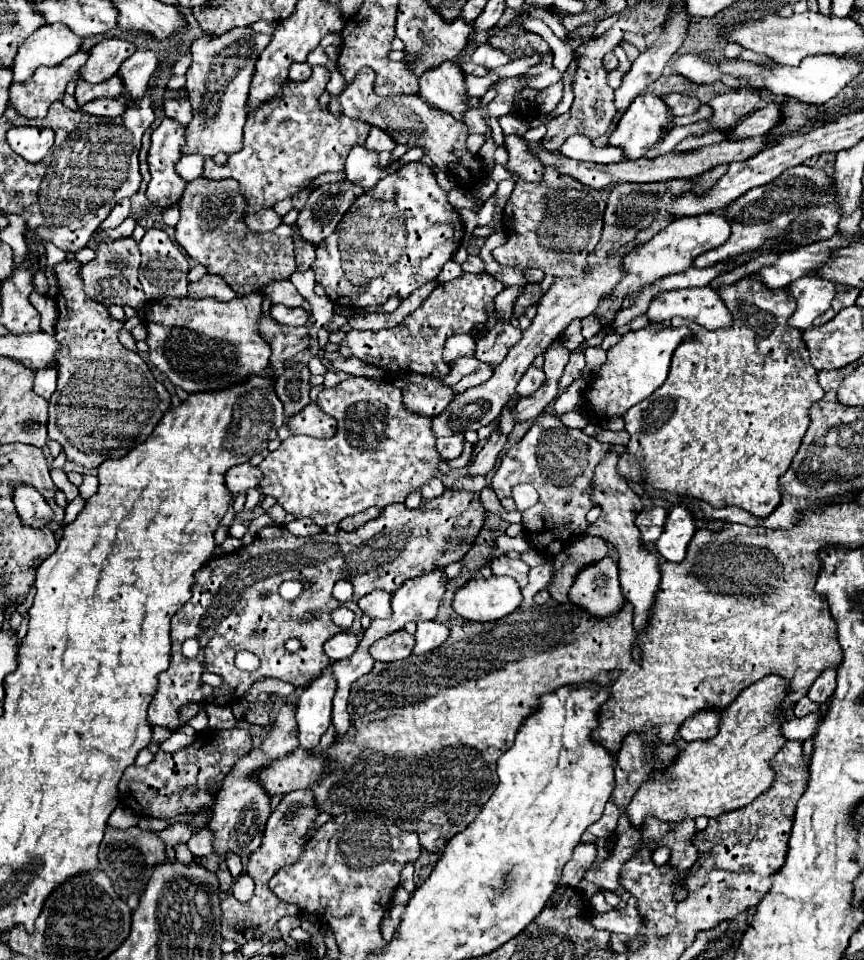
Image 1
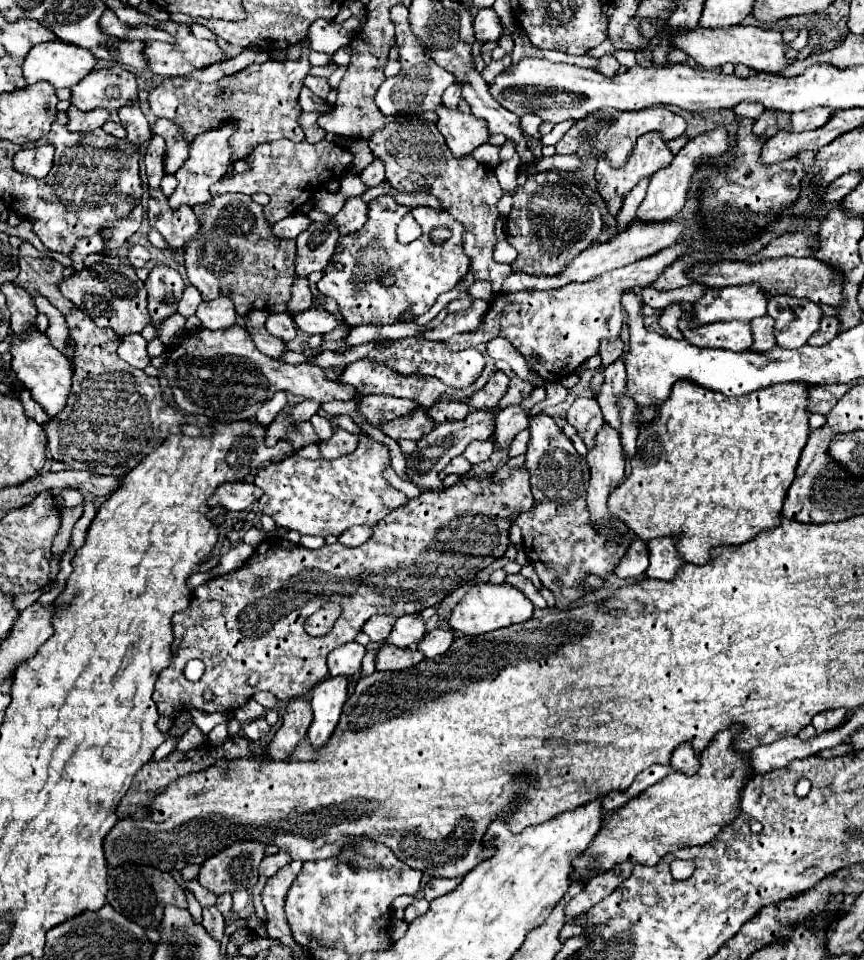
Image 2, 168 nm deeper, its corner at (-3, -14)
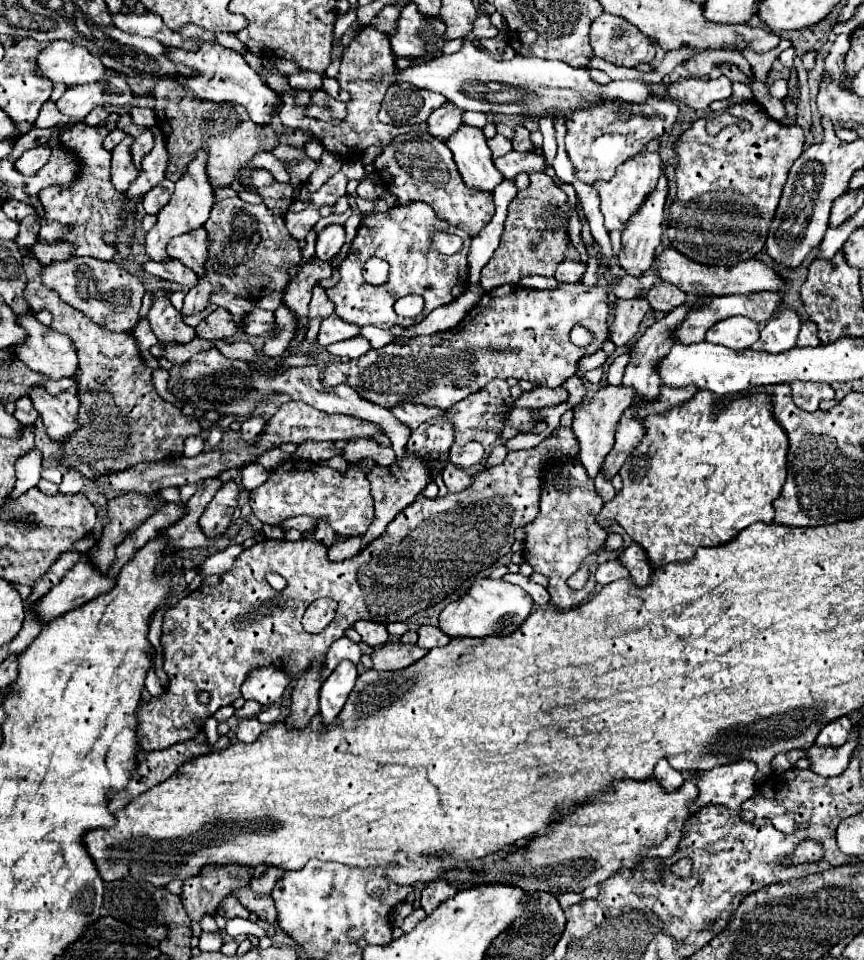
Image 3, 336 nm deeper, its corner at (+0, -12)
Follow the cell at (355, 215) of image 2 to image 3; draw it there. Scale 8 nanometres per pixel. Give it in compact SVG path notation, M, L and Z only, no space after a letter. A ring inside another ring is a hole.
M342 224L326 226L316 240L316 256L330 262L338 254L338 250L344 246L344 240L346 240L346 230Z

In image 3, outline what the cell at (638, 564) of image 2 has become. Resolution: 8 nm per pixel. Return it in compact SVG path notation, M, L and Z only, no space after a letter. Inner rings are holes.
M618 558L600 564L596 570L596 582L602 586L606 586L614 580L620 580L620 578L630 578L630 572L626 570L626 566Z

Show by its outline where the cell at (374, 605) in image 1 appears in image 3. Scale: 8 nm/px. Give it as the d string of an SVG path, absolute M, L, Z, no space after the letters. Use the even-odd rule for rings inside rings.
M358 620L354 626L352 626L360 636L362 640L376 648L376 646L382 646L386 640L388 640L388 630L386 630L386 624L382 622L370 622L370 620Z

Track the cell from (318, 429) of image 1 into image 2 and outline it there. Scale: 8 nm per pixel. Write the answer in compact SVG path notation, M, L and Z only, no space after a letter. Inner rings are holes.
M335 430L331 440L319 444L319 450L321 450L323 458L333 460L333 458L341 458L345 454L351 454L357 448L357 442L359 442L357 434L349 434L347 430Z

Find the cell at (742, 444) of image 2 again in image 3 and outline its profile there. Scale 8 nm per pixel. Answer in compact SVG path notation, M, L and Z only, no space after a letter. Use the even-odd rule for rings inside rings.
M698 390L682 406L648 416L642 444L618 472L624 486L604 504L598 522L618 522L634 542L642 544L654 568L670 562L688 562L698 546L726 544L750 524L774 520L772 500L786 482L786 456L788 434L774 418L772 394L748 394L720 402L710 390Z

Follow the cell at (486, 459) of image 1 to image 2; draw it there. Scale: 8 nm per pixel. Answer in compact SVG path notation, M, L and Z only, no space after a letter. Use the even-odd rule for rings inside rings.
M509 406L497 414L497 428L495 428L495 444L509 446L511 440L529 426L527 412L521 406Z

